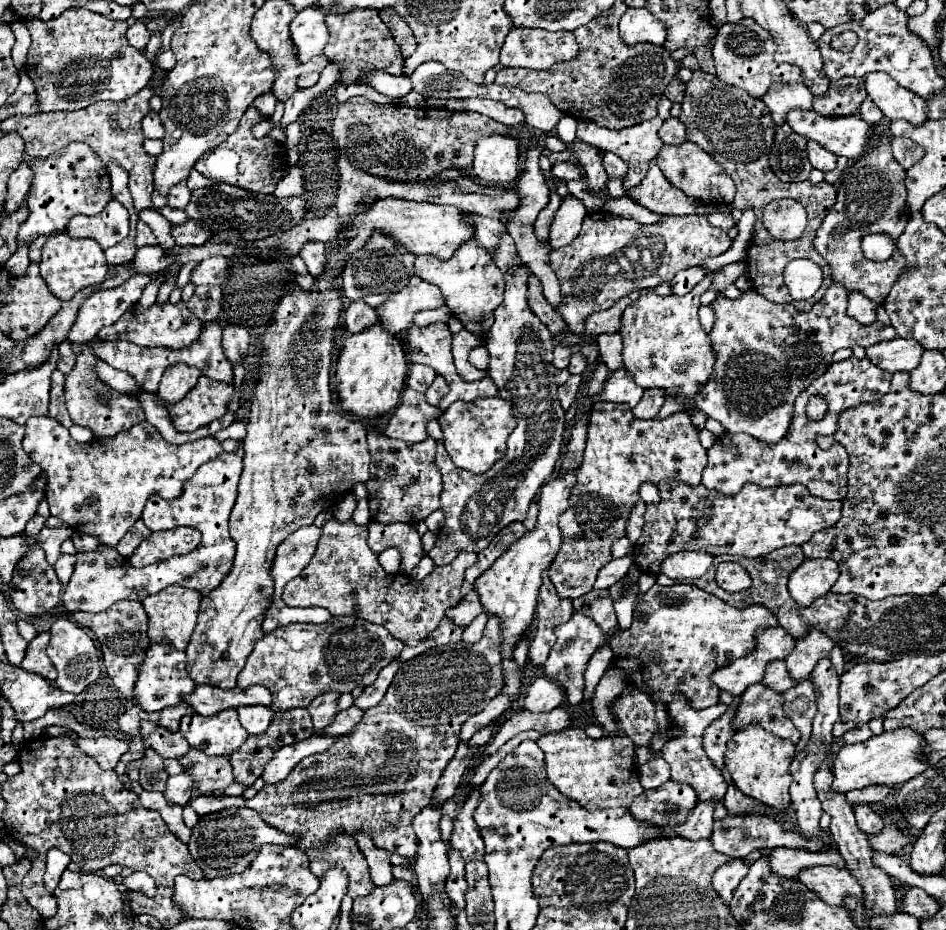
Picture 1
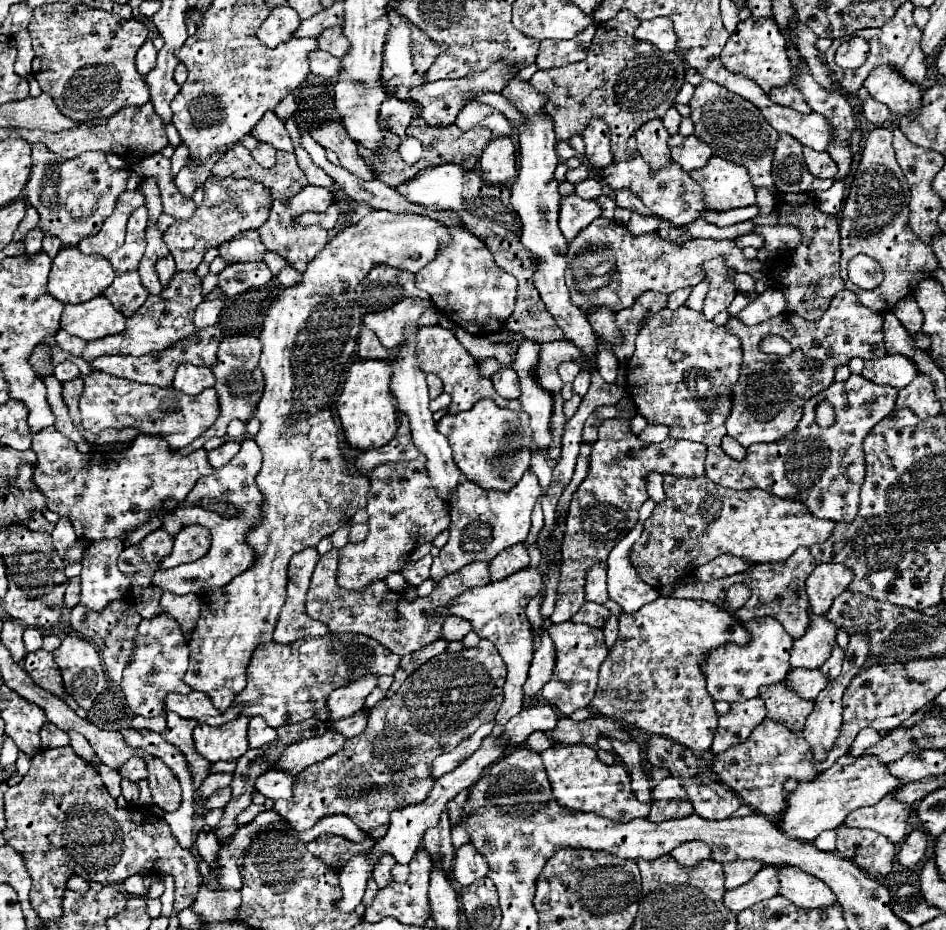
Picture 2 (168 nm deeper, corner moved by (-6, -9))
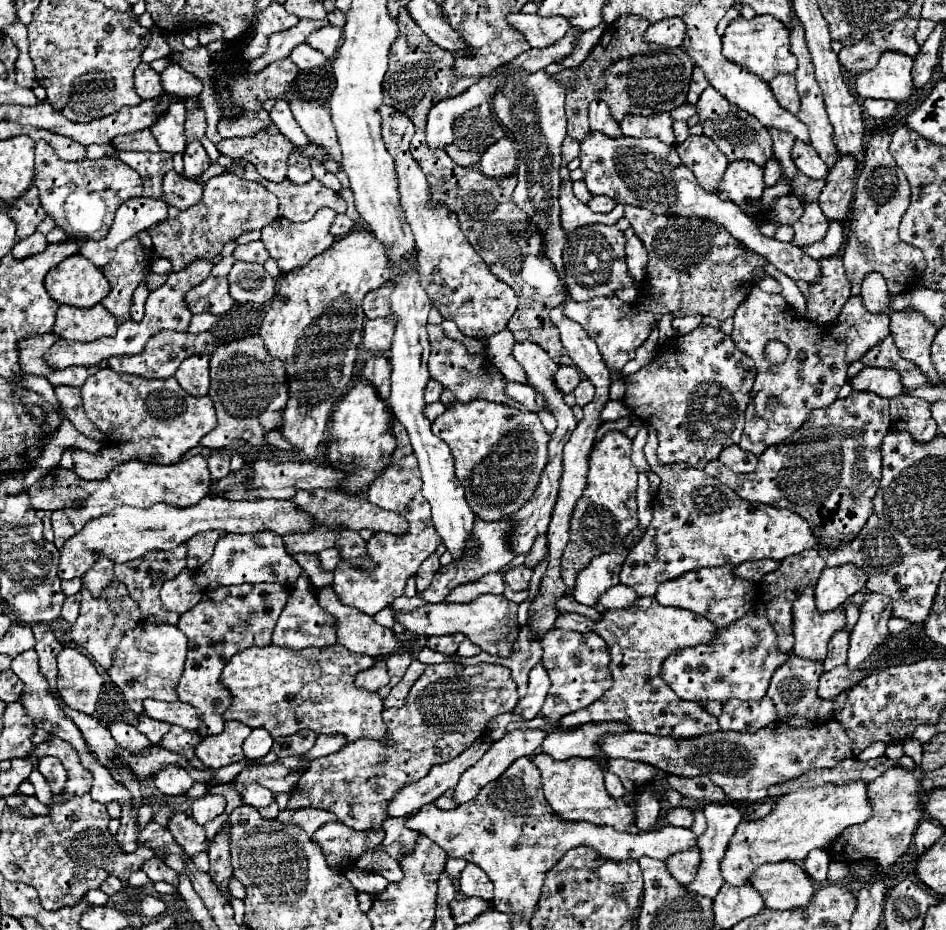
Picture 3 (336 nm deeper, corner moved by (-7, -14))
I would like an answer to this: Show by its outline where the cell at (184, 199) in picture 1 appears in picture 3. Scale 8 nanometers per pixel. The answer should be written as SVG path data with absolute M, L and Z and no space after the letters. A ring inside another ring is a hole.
M200 141L186 145L184 151L184 179L198 181L198 177L210 167L210 157Z

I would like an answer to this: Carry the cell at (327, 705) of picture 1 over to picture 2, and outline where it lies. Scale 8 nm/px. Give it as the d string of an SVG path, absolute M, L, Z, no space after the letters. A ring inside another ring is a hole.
M363 676L355 682L349 682L347 686L341 686L331 692L327 700L327 708L331 712L331 720L347 718L359 712L365 704L365 698L371 694L371 690L377 686L377 676Z

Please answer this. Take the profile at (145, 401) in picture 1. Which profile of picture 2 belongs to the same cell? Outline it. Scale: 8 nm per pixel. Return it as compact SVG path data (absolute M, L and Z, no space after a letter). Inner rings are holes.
M229 336L221 340L219 352L217 352L217 362L213 364L213 376L215 376L215 390L217 390L217 398L219 398L219 418L215 420L215 424L203 432L197 440L195 446L203 448L205 440L213 438L213 436L225 436L227 434L227 424L231 420L241 420L247 422L249 418L253 418L255 410L257 410L257 402L263 396L263 372L259 368L259 356L261 356L261 342L255 336Z

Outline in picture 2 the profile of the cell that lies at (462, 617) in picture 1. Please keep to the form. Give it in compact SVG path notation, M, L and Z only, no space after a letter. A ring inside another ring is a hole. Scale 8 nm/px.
M449 616L449 618L445 618L445 622L443 622L443 628L441 628L441 640L447 640L447 642L451 642L451 640L463 640L463 636L467 634L467 632L471 632L473 628L469 626L469 622L465 622L463 618L453 618L453 616Z

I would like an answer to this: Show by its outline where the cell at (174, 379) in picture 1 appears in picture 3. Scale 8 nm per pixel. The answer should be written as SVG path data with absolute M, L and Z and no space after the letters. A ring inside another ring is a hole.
M194 355L180 363L174 377L190 395L196 395L196 397L208 395L208 389L210 389L208 361L210 361L208 355Z

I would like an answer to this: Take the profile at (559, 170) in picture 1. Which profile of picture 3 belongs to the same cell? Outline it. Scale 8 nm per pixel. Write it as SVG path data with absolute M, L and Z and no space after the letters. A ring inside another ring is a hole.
M594 195L588 203L588 207L596 213L608 213L612 207L614 207L614 199L610 197L604 197L604 195Z

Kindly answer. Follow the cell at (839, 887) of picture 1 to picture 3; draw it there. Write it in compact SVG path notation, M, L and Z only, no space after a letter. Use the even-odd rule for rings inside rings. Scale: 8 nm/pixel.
M792 861L762 865L750 879L762 897L766 907L770 909L798 909L808 907L818 885L810 879L810 875Z

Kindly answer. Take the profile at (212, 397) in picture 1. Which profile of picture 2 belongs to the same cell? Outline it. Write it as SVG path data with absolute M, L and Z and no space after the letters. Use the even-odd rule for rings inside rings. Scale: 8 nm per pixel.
M93 370L91 374L83 376L83 382L85 388L79 400L79 408L83 426L91 432L101 432L103 428L135 428L139 434L161 436L173 450L179 450L203 434L219 416L219 400L213 388L207 388L197 396L187 396L173 386L159 388L139 384L121 380L101 370Z

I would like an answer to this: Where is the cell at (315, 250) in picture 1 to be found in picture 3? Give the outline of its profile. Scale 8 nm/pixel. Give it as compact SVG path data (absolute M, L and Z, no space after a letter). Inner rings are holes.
M320 207L316 211L316 215L306 223L292 223L292 221L278 217L278 219L274 219L274 223L270 223L262 229L262 243L264 243L266 251L270 253L270 257L278 263L282 273L288 273L296 267L304 267L312 257L324 253L336 241L328 233L328 227L330 227L334 217L336 217L336 213L332 209L326 209L326 207Z

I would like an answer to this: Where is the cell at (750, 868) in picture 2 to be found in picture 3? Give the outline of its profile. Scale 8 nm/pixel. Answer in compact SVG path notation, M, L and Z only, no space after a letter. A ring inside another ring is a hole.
M854 781L846 787L824 783L814 789L798 789L776 799L774 809L758 821L742 821L722 859L722 875L730 885L746 885L750 875L766 863L802 861L816 847L830 845L846 827L870 819L870 803L866 797L866 783Z

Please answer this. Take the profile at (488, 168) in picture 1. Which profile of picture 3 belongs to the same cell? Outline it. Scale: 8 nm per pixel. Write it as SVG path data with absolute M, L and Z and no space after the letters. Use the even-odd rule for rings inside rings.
M504 137L482 153L480 169L486 177L496 177L496 179L506 177L506 175L514 173L516 159L518 159L518 155L516 155L514 143L508 137Z

